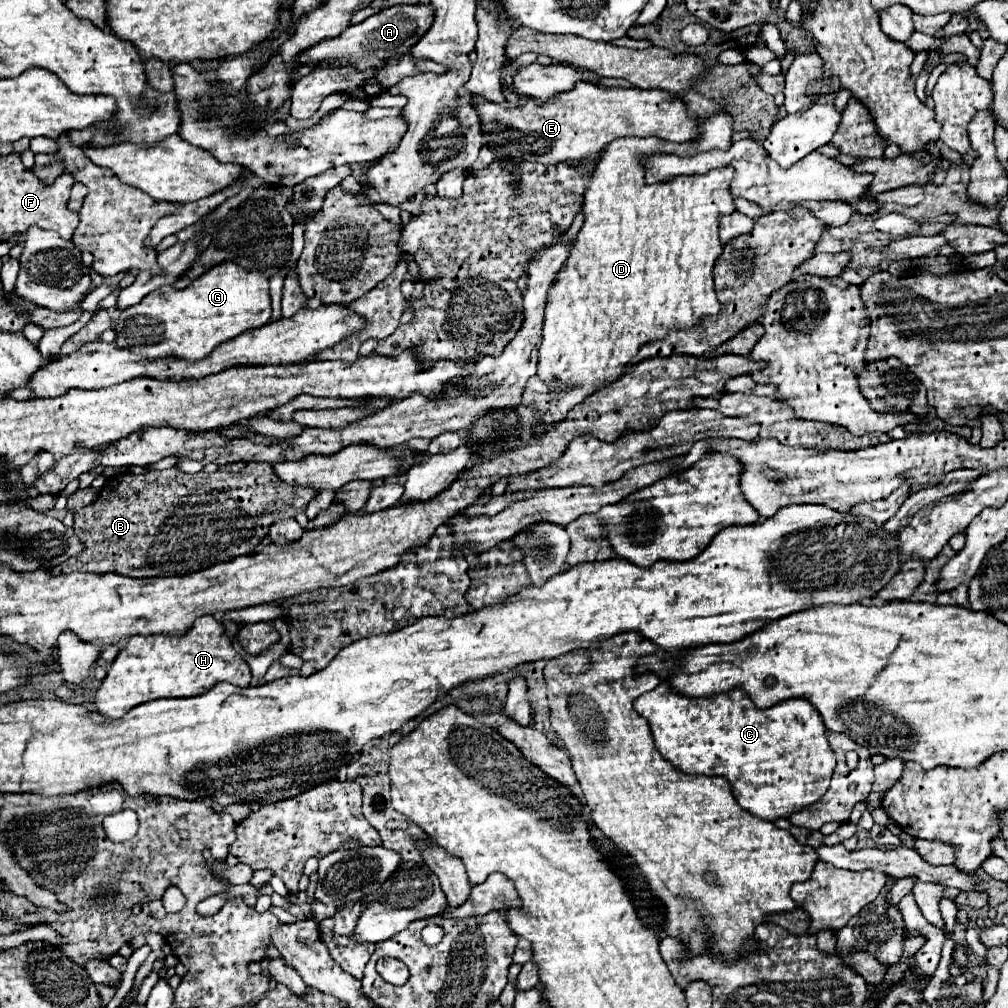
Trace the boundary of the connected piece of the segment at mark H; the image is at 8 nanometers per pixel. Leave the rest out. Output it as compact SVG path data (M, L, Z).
M203 616L195 620L187 636L131 636L95 692L93 704L101 716L121 718L141 702L195 696L207 692L217 682L249 686L251 670L233 650L225 626L215 616Z

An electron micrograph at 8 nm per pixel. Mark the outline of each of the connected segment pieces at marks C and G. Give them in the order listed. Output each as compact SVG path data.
M663 682L655 690L639 696L633 706L643 718L647 718L655 748L663 758L685 774L711 774L727 778L739 806L757 818L771 822L777 818L789 818L793 812L817 802L829 788L829 780L835 770L835 752L831 752L827 744L825 724L819 712L807 700L791 698L775 704L773 708L757 710L743 690L711 698L687 698Z
M225 262L205 272L183 290L155 290L139 304L125 308L115 324L115 344L129 352L139 352L149 362L167 358L195 362L207 358L219 344L237 338L245 330L265 326L269 318L269 280L259 272L249 272L237 264Z

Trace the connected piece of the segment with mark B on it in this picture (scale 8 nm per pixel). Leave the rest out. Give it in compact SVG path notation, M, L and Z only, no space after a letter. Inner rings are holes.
M249 462L241 472L223 472L223 470L215 470L211 474L205 472L197 472L197 474L187 474L183 470L179 470L177 466L167 468L167 470L151 470L147 474L131 474L131 472L121 472L113 478L107 478L105 486L101 488L97 500L81 510L75 512L75 522L73 522L73 530L75 536L83 542L83 552L77 554L75 558L71 558L73 562L73 570L81 570L81 572L117 572L121 576L135 576L135 578L143 578L143 576L183 576L183 574L191 574L197 572L201 568L213 566L217 562L223 560L231 560L239 554L253 554L255 546L267 536L267 528L269 524L281 520L281 518L293 518L299 512L303 512L309 504L309 500L315 496L317 492L313 488L295 488L289 484L283 484L283 480L279 480L279 476L275 476L273 466L267 462Z

